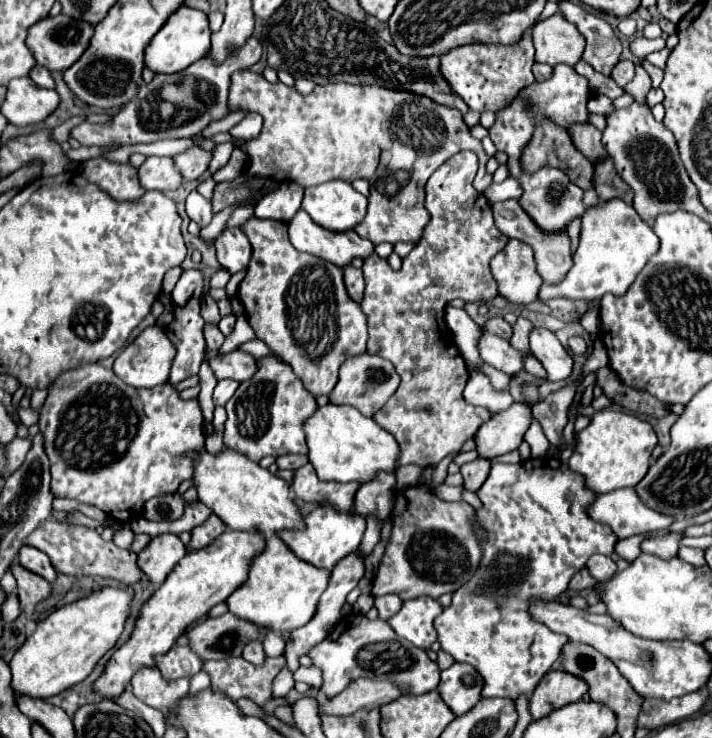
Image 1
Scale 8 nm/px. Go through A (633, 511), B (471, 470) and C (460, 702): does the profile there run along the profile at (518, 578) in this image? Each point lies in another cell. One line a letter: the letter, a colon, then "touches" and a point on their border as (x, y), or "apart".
A: touches (599, 522)
B: touches (486, 477)
C: touches (476, 672)

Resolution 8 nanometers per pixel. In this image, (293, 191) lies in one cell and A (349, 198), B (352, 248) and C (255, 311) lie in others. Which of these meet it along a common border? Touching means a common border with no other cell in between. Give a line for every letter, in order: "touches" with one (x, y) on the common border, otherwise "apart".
A: touches (302, 197)
B: touches (294, 215)
C: touches (270, 218)

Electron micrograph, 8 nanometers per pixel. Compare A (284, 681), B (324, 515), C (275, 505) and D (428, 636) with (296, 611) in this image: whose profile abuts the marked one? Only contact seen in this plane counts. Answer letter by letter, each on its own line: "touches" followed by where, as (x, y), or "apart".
A: apart
B: touches (298, 557)
C: touches (272, 532)
D: apart

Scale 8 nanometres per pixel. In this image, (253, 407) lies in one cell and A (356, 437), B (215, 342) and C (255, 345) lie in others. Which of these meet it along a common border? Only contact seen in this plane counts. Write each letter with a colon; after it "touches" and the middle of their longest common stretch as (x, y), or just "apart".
A: touches (305, 432)
B: apart
C: touches (266, 356)

